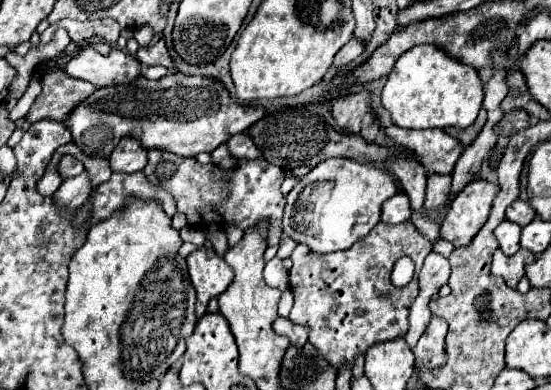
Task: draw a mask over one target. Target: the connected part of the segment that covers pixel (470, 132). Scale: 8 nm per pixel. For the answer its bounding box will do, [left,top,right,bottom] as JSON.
[444,109,486,147]

